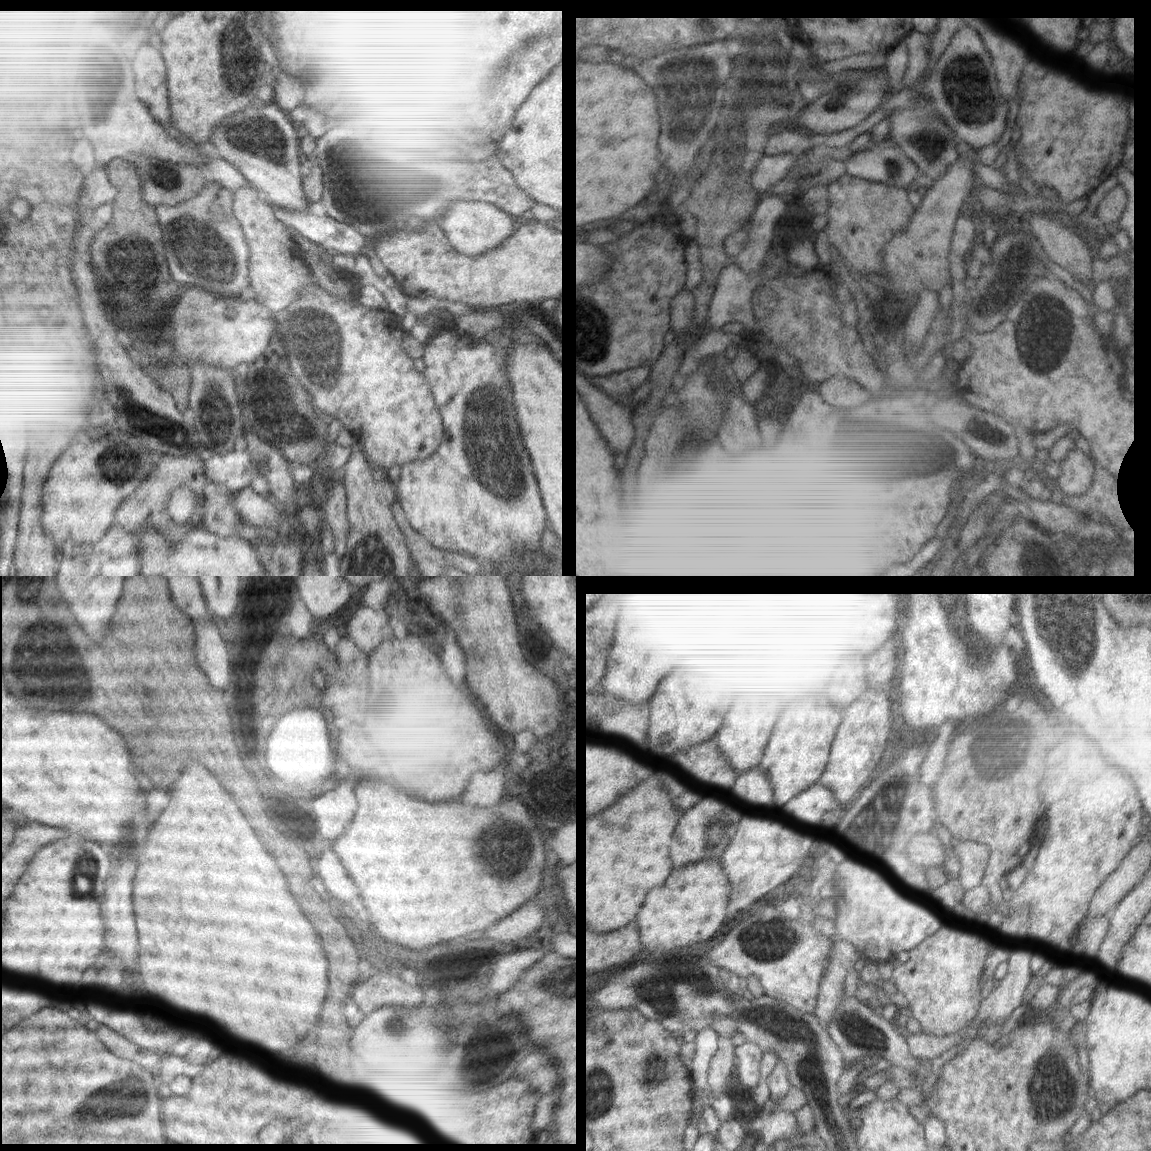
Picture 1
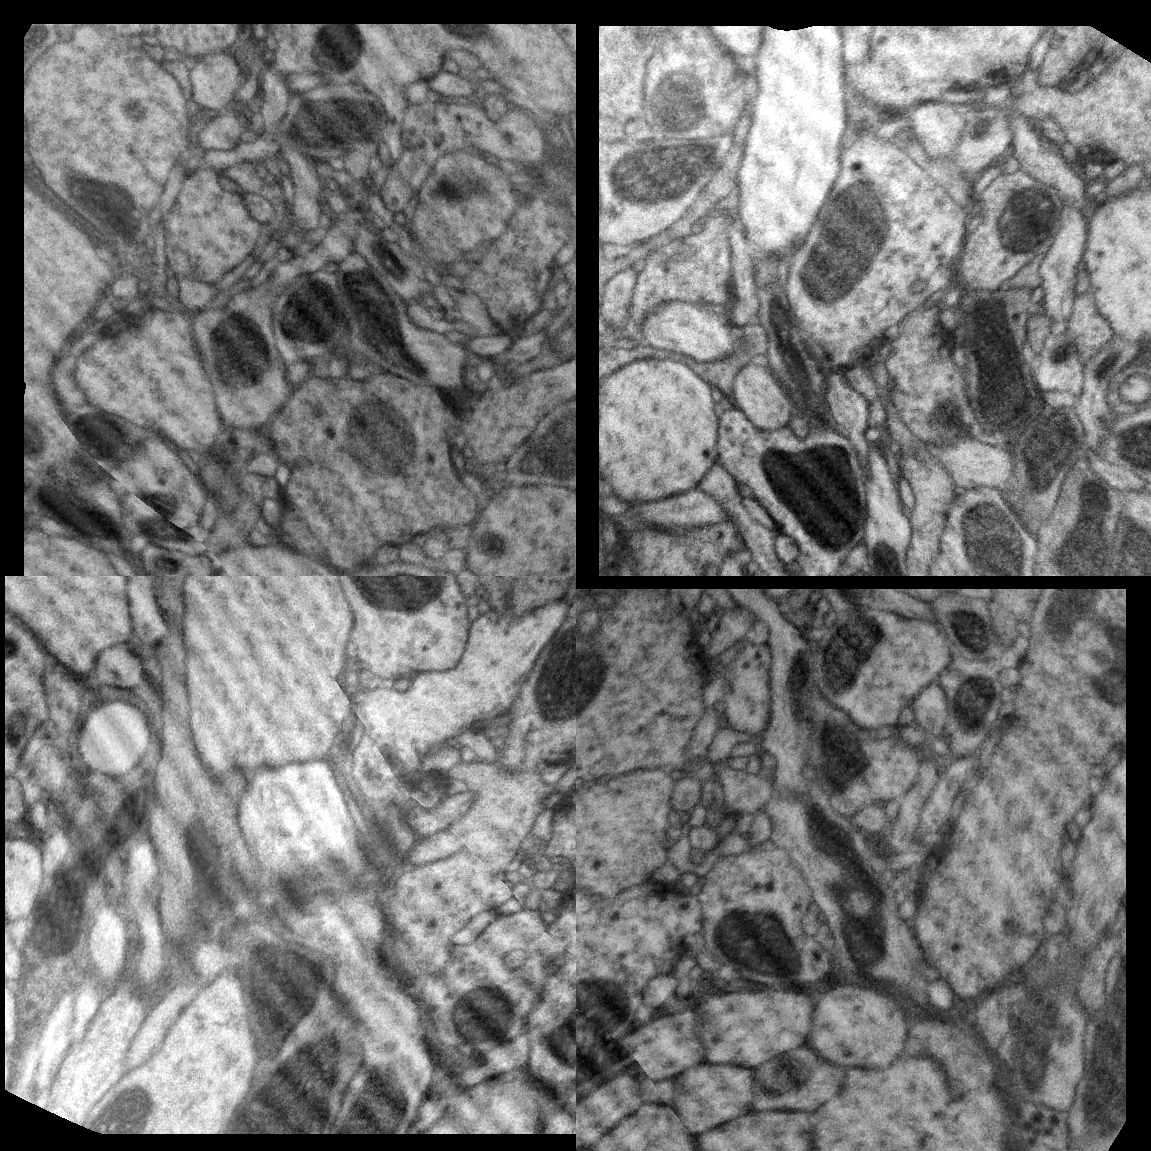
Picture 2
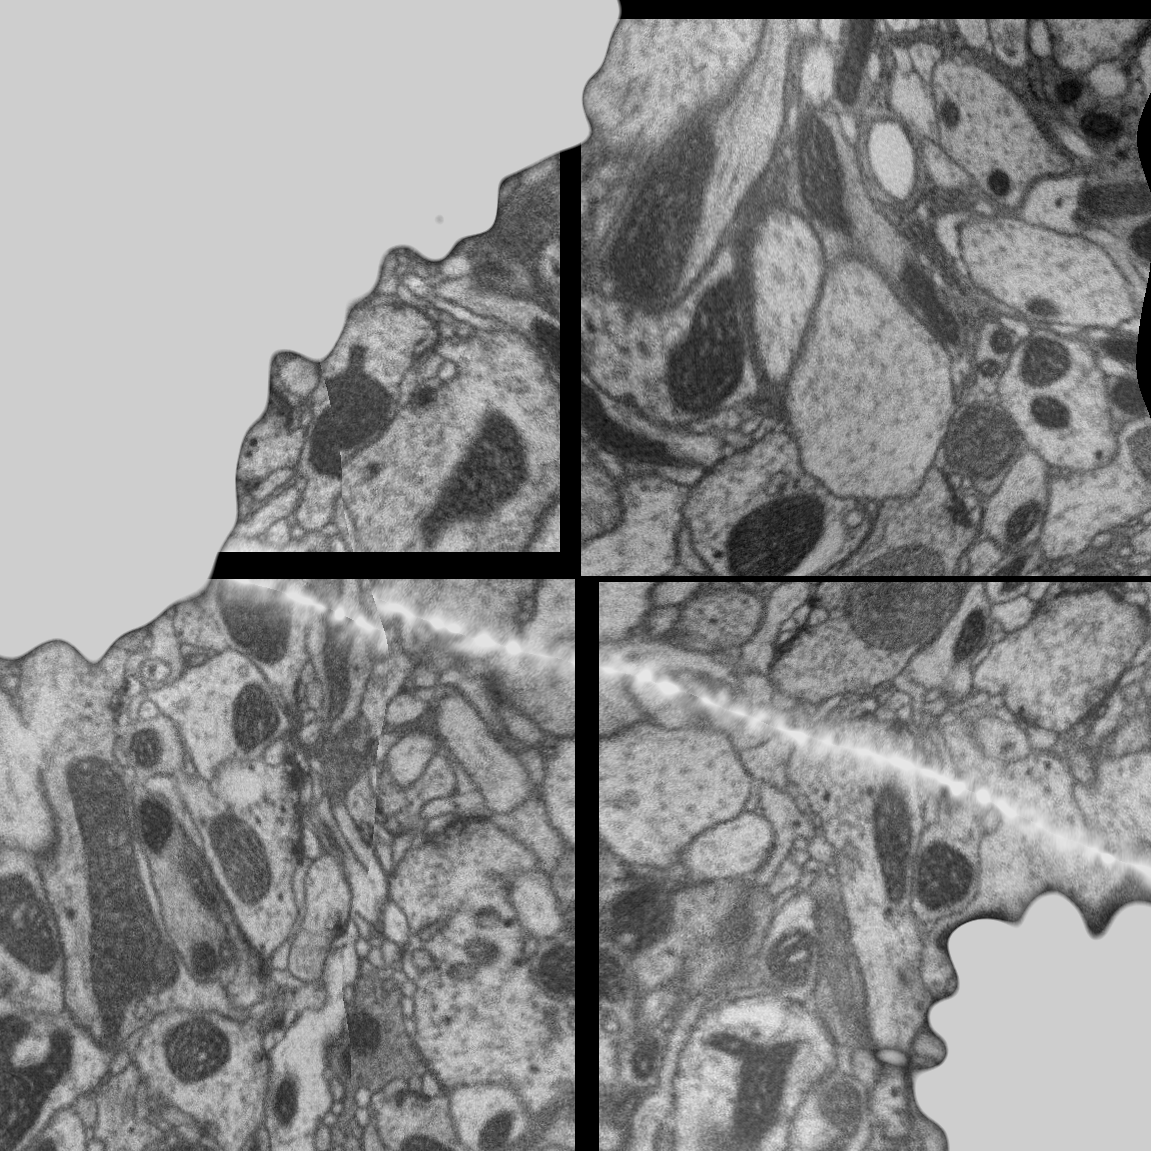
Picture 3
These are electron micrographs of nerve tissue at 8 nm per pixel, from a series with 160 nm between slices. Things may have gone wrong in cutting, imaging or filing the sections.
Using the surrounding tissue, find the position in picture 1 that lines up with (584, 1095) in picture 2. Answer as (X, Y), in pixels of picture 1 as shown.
(866, 774)

